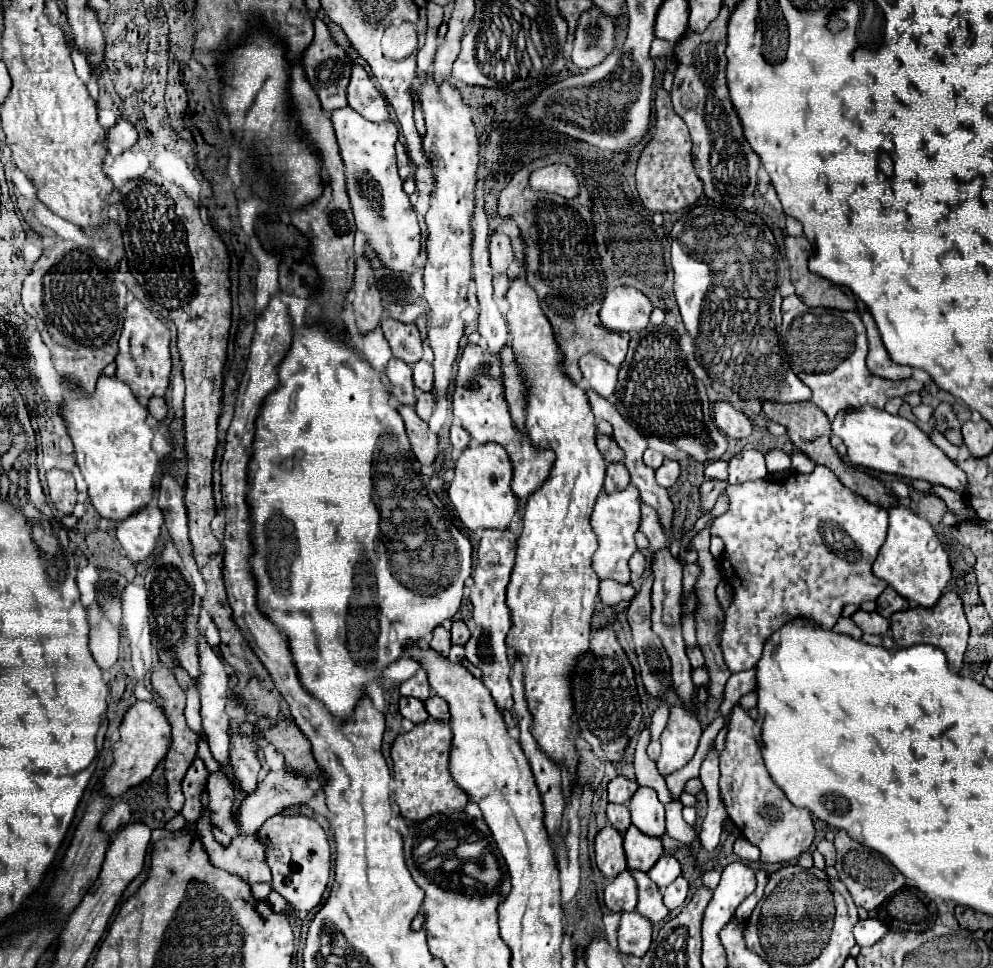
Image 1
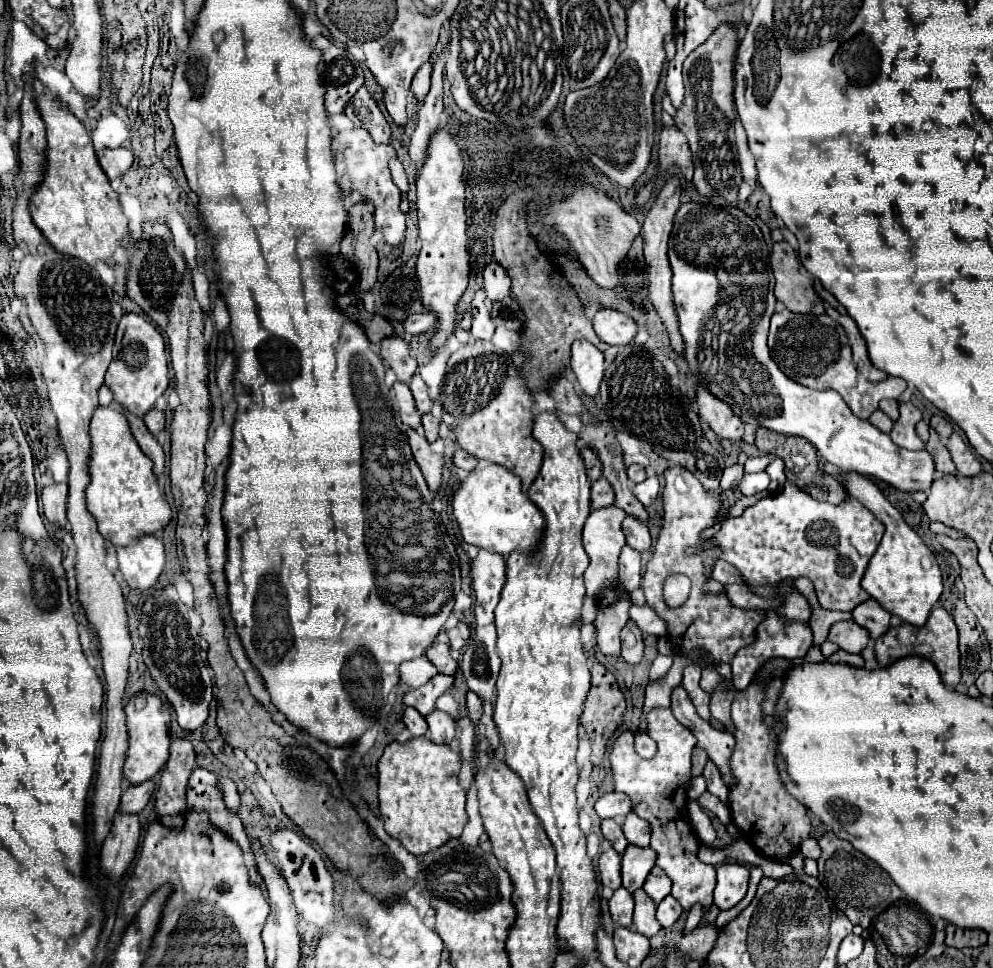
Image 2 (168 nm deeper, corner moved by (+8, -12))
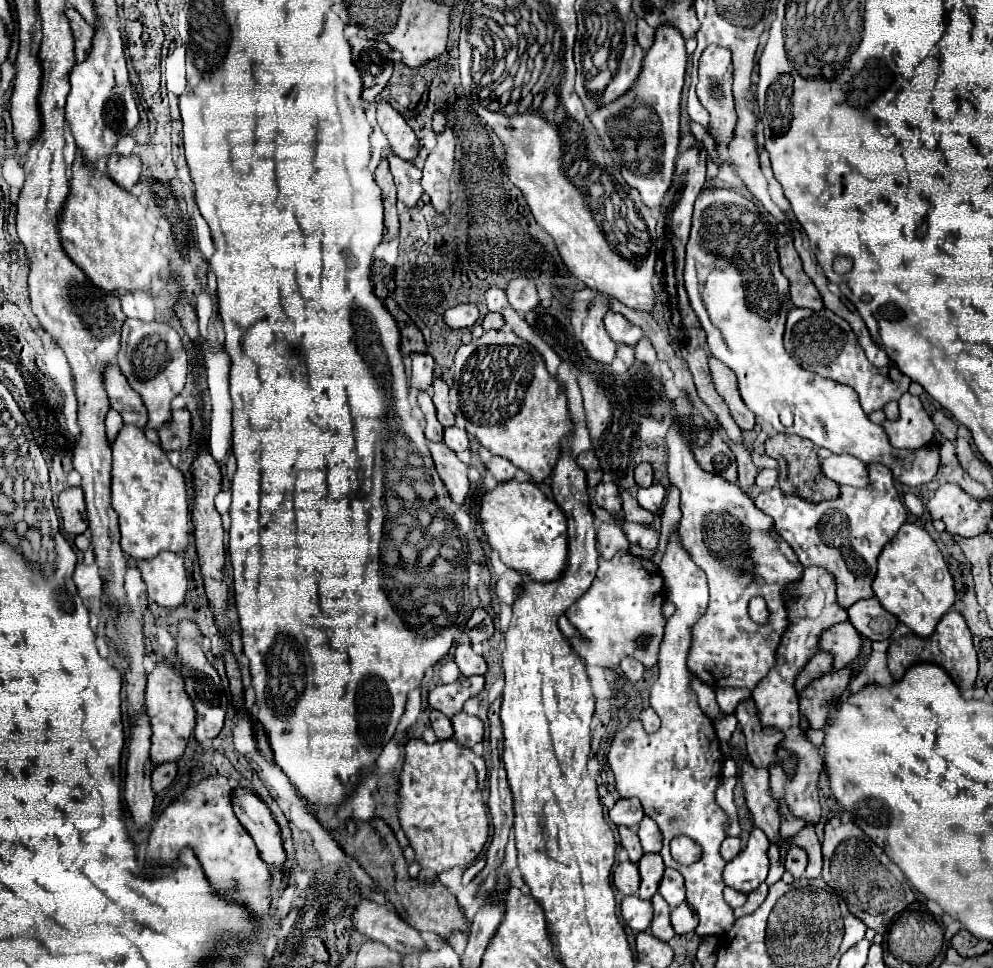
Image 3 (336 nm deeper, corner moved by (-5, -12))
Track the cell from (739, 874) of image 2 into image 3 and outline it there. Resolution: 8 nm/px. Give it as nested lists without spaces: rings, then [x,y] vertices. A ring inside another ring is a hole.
[[[755,826],[751,830],[747,848],[739,852],[731,862],[727,862],[723,872],[725,884],[743,894],[753,892],[767,878],[769,872],[767,848],[769,848],[767,836]]]

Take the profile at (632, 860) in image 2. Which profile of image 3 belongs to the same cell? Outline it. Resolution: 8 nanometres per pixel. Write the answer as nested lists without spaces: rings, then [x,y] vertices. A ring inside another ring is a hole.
[[[643,854],[639,860],[639,874],[641,874],[641,886],[639,886],[639,898],[651,900],[651,896],[657,892],[661,876],[663,876],[663,860],[659,854]]]

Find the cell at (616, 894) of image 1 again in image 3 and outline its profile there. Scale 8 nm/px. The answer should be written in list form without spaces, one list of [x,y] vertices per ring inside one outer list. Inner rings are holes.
[[[625,896],[621,902],[621,916],[631,930],[641,932],[651,924],[653,906],[649,900],[641,900],[639,896]]]

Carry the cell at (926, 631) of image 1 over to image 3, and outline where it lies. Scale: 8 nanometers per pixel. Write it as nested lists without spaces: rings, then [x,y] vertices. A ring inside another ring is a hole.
[[[947,612],[939,620],[935,632],[929,638],[907,634],[907,636],[891,640],[889,650],[887,650],[887,666],[895,680],[901,680],[905,670],[917,662],[933,662],[933,664],[939,664],[941,668],[945,668],[961,692],[973,688],[975,678],[977,678],[977,652],[973,648],[971,632],[965,624],[965,618],[959,612]]]

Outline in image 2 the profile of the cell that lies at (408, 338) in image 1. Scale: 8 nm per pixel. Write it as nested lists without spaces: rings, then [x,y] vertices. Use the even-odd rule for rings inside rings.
[[[392,336],[380,342],[380,356],[382,360],[394,370],[398,382],[410,382],[416,372],[416,358],[410,354],[410,346],[406,340]]]

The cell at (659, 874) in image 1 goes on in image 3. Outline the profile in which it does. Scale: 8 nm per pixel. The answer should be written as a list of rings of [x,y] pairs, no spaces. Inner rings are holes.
[[[665,868],[663,880],[659,884],[659,894],[665,898],[665,902],[675,908],[685,900],[685,880],[683,876],[673,870],[673,868]]]

